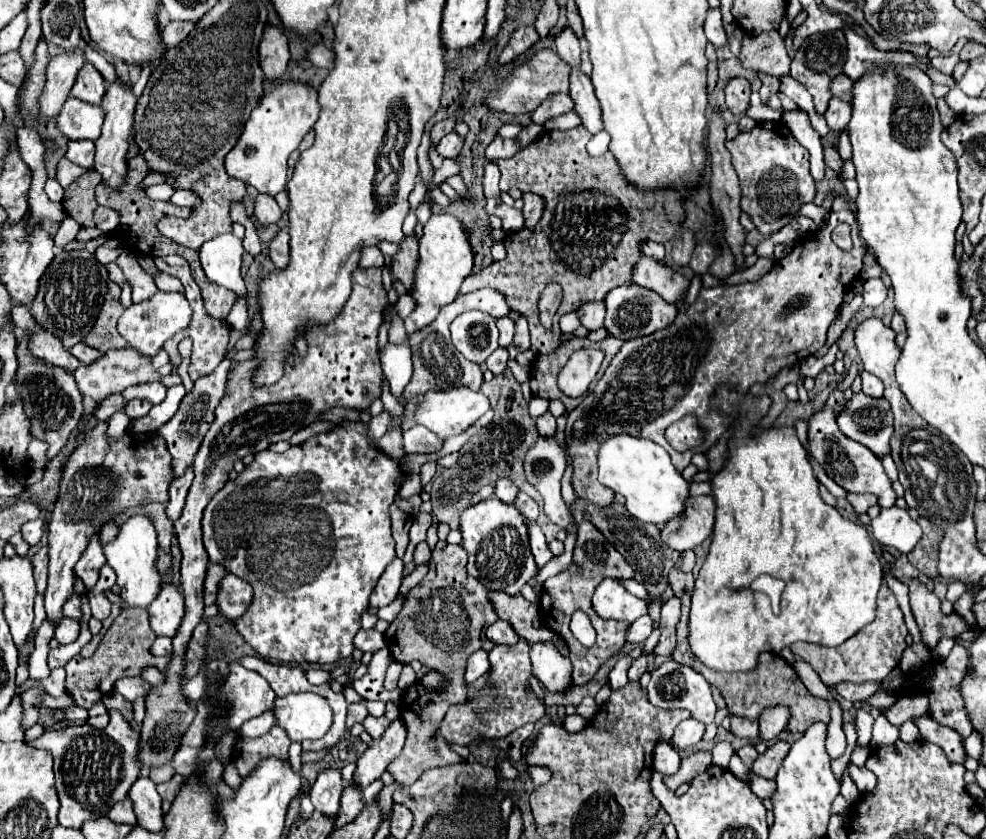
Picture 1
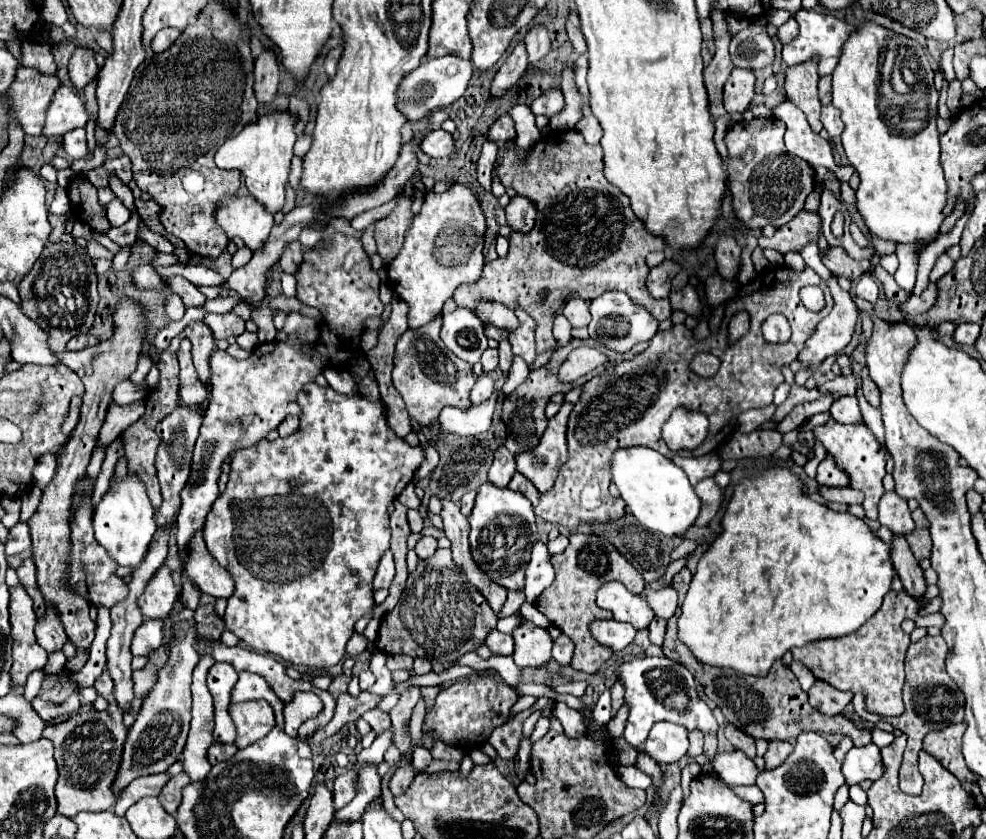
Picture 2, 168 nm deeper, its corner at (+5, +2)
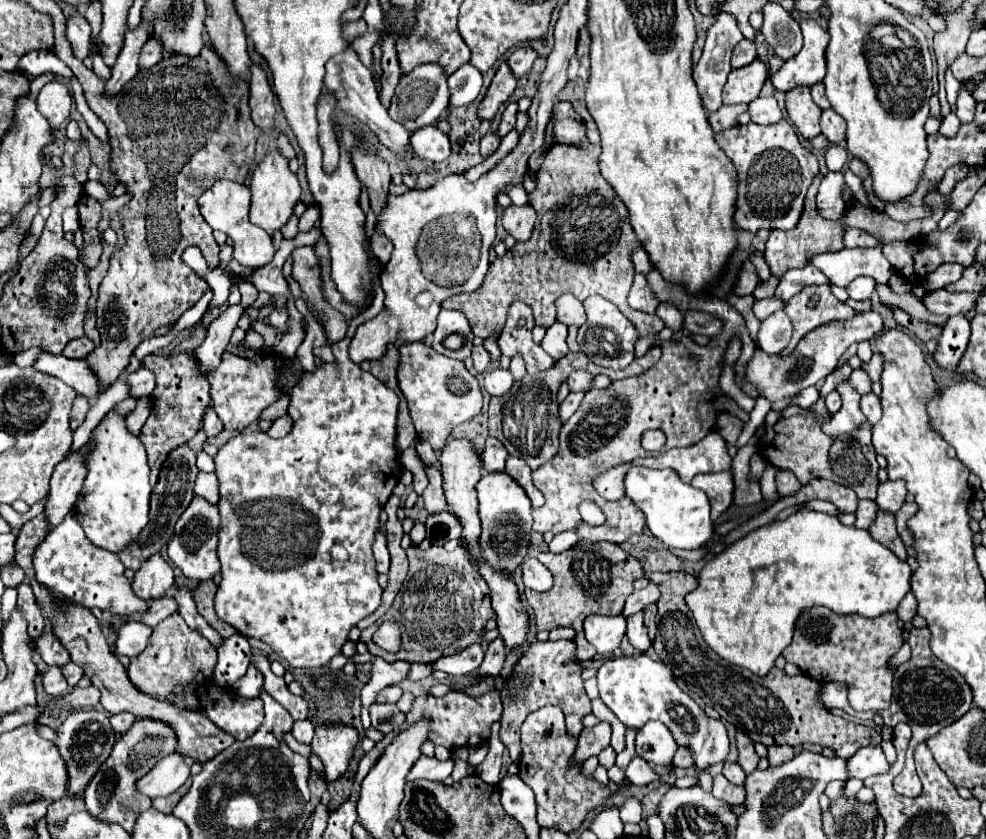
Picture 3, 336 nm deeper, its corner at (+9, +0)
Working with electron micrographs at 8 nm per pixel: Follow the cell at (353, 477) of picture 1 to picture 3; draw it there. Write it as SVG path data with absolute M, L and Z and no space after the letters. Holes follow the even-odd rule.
M345 338L345 340L333 344L331 350L333 350L335 362L323 364L315 372L305 372L301 382L291 390L289 416L295 418L295 422L293 422L293 430L285 438L275 440L271 436L263 436L257 428L251 428L249 432L241 434L241 436L237 434L235 438L231 438L225 446L219 448L219 452L215 456L215 466L217 466L215 474L219 478L219 492L221 492L221 500L217 504L219 516L221 516L217 556L221 562L221 578L223 578L219 584L219 590L215 594L215 612L223 622L231 624L243 636L257 638L257 640L269 644L271 650L281 660L285 660L291 668L317 668L317 666L329 664L329 660L333 656L337 656L341 652L343 644L347 642L349 630L353 626L357 626L359 620L363 620L365 616L369 616L377 610L377 606L381 604L381 594L383 594L381 586L377 584L377 572L375 572L375 560L373 560L371 546L375 542L375 534L381 528L379 514L401 478L401 464L397 462L397 446L395 446L395 436L397 436L395 418L397 418L399 398L393 390L389 390L373 374L363 372L355 362L349 360L349 354L347 354L349 342L351 340ZM333 544L341 544L349 552L347 560L333 560L331 558Z

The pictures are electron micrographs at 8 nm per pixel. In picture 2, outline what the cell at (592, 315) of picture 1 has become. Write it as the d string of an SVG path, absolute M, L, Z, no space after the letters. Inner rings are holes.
M571 298L565 308L563 308L563 316L571 322L573 328L579 326L589 326L591 322L591 314L589 314L589 302L583 298Z

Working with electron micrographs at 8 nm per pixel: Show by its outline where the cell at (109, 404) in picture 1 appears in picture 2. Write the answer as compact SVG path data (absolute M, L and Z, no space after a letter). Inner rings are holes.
M125 380L121 384L117 384L115 392L113 392L113 402L115 404L131 404L137 400L143 400L147 396L147 388L143 384L135 384L131 380Z

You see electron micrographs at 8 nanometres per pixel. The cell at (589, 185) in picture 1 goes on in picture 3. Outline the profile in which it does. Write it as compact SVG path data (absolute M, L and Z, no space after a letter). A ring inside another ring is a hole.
M553 144L537 170L537 186L529 194L529 206L535 208L539 218L533 236L527 242L517 242L505 256L495 258L481 288L443 302L443 308L461 310L467 316L475 336L499 338L507 310L515 300L525 302L533 310L537 326L549 328L555 322L555 300L565 292L571 292L577 300L585 300L591 294L603 296L619 306L641 336L665 328L657 314L641 314L627 302L635 276L631 254L641 248L641 242L633 232L625 204L599 174L599 154L601 146L597 144L587 148Z

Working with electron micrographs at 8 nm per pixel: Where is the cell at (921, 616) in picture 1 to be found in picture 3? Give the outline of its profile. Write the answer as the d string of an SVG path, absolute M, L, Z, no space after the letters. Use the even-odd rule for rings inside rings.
M877 512L877 522L869 528L869 532L871 532L871 536L875 540L879 540L889 550L893 550L893 554L899 560L907 560L905 544L901 542L901 538L899 538L899 534L895 530L895 516L885 514L885 512Z

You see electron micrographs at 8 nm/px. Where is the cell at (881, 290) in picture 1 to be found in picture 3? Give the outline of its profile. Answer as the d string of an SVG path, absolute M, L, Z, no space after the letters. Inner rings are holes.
M855 278L849 286L847 286L847 292L853 300L867 300L871 296L871 292L875 290L877 282L873 282L873 278Z

